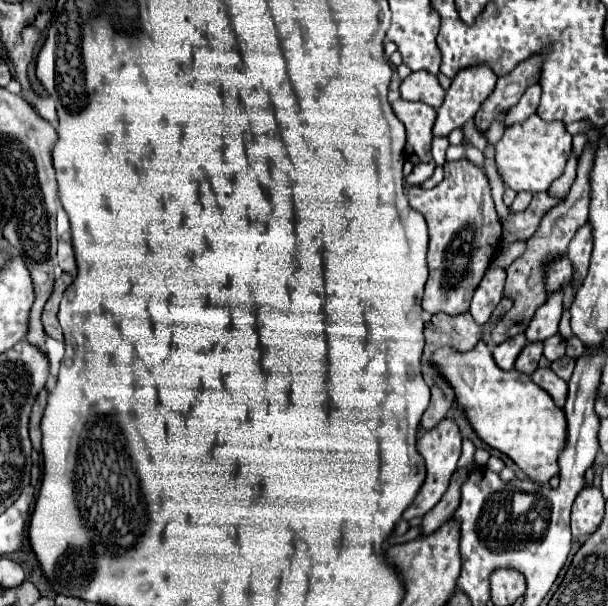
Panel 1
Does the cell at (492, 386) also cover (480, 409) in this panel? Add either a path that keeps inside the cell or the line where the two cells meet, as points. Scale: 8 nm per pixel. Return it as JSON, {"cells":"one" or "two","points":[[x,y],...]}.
{"cells":"one","points":[[484,395]]}

